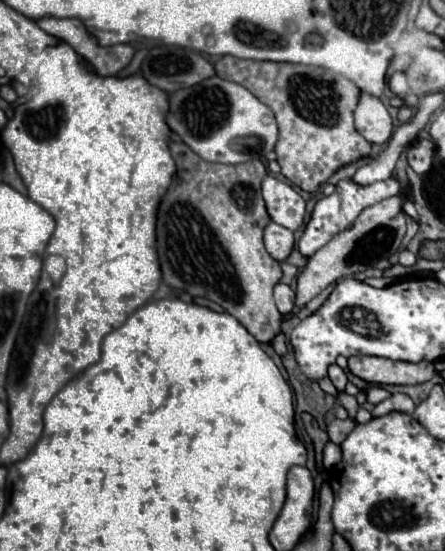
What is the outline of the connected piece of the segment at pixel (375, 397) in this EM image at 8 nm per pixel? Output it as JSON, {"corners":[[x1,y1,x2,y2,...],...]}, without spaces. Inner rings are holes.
{"corners":[[374,385,374,387,366,389,366,395,368,395,368,401,370,401,370,403,374,403,374,405,390,397,390,393,388,393,384,387,378,387,378,385]]}

